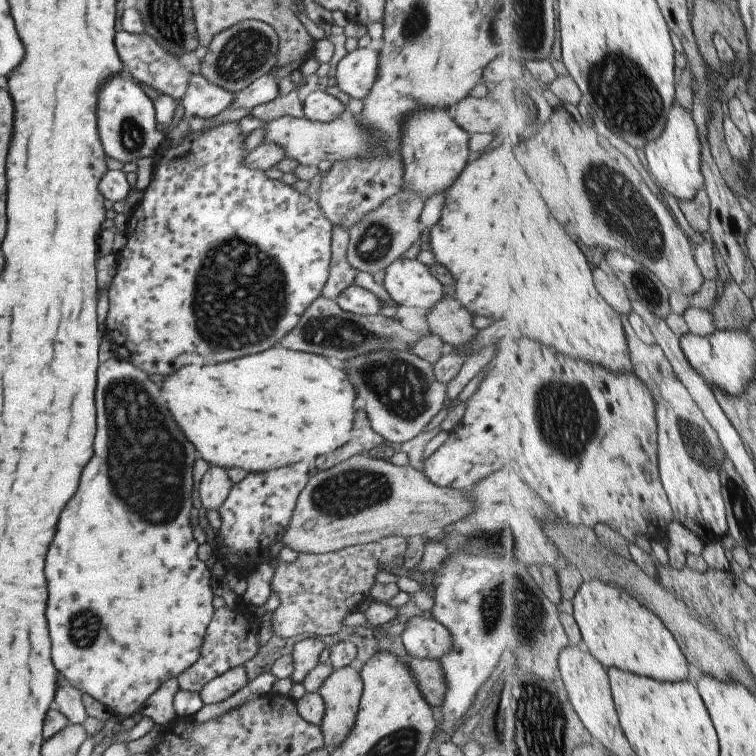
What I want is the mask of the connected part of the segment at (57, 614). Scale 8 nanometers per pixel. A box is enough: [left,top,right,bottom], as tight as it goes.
[46,355,215,716]

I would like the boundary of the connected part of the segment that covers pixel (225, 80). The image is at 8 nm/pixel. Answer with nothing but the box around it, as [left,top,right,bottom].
[201,19,279,93]

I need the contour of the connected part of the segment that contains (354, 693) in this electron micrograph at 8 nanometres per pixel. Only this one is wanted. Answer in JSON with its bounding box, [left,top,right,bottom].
[318,668,363,752]

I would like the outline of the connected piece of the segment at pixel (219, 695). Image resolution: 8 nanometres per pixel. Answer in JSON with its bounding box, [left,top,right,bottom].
[199,665,249,706]

